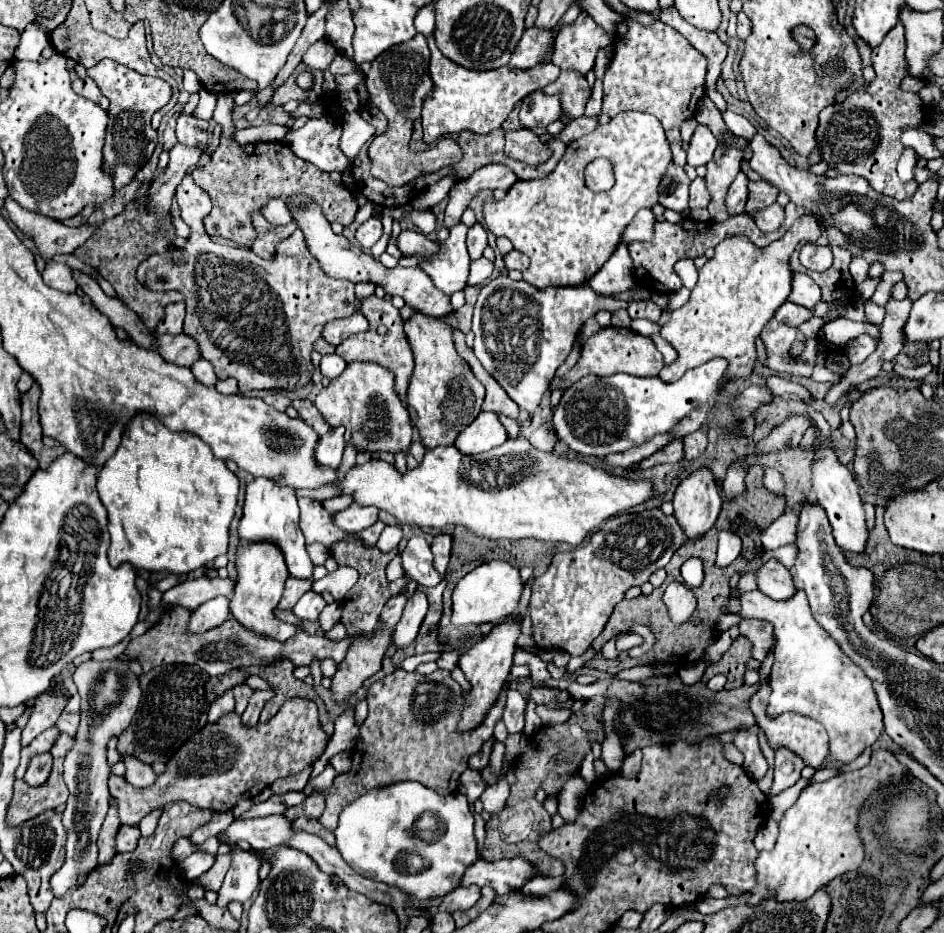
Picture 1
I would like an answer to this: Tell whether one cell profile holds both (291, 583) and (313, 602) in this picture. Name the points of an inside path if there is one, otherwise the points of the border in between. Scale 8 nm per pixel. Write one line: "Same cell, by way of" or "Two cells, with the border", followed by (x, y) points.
Two cells, with the border (293, 610), (294, 606), (296, 606), (296, 604), (298, 603), (298, 600), (300, 600), (300, 598), (304, 594), (306, 594), (306, 592), (312, 589)

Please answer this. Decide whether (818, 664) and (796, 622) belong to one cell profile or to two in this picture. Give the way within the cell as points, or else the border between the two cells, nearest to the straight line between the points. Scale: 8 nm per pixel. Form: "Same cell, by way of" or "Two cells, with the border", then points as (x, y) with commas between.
Same cell, by way of (808, 643)

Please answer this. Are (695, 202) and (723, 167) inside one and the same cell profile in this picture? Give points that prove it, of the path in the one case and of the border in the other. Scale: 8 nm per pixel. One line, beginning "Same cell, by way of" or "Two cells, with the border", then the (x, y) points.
Two cells, with the border (705, 178), (707, 189), (711, 194), (711, 200), (708, 209)

